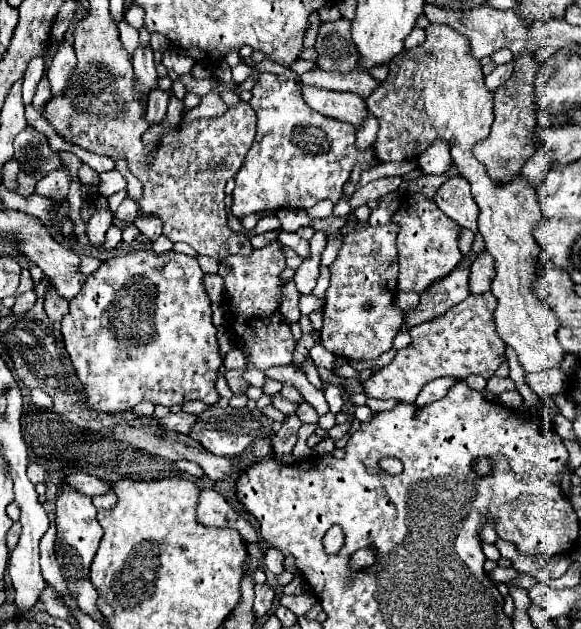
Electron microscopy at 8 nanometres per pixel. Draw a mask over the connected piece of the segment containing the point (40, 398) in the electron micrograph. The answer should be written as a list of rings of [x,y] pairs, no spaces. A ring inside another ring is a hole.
[[[38,388],[31,391],[30,398],[35,402],[35,405],[41,409],[50,409],[53,406],[52,398]]]

